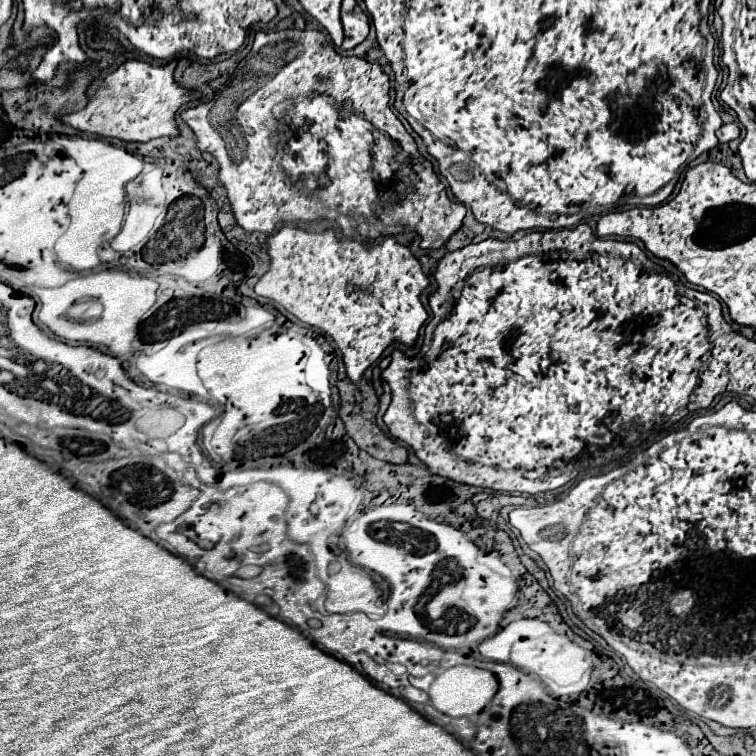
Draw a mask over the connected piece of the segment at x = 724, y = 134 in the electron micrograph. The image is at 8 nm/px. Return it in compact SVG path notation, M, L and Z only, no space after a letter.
M736 123L722 125L722 127L716 131L716 135L718 135L718 141L720 141L720 143L730 143L730 141L734 141L734 139L740 137L740 127L738 127Z

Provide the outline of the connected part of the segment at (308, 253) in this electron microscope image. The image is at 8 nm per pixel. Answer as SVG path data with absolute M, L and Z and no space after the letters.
M282 227L266 239L266 245L270 267L258 279L254 291L282 305L302 323L328 333L342 351L350 383L360 383L364 371L374 365L392 343L404 343L408 347L416 345L418 331L428 319L428 311L424 309L420 295L430 285L430 277L424 273L418 257L410 251L410 245L400 245L394 237L375 245L364 245L353 239L338 239L331 228L318 233L298 227Z

